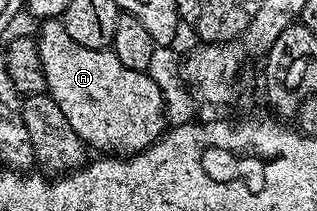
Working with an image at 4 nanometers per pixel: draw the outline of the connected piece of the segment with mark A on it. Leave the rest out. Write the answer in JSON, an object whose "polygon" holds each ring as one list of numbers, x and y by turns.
{"polygon":[[63,19,43,21,36,40,46,74,46,92,74,126,89,149,101,148,104,154,131,154,146,150,166,131,164,94,147,72,130,70,107,48,78,46,66,34]]}

